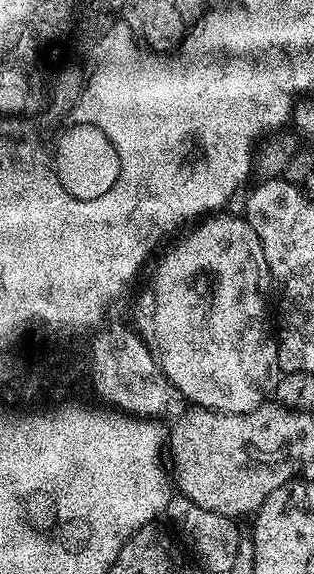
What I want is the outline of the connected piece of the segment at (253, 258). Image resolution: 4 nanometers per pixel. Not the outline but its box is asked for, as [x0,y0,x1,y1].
[151,212,279,414]

